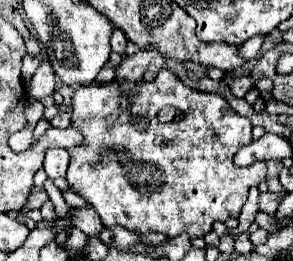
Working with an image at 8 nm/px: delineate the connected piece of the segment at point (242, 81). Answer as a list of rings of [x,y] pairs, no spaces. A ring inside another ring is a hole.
[[[240,76],[236,78],[232,84],[230,84],[230,92],[236,96],[236,98],[244,98],[244,94],[254,88],[254,78],[252,76]]]

